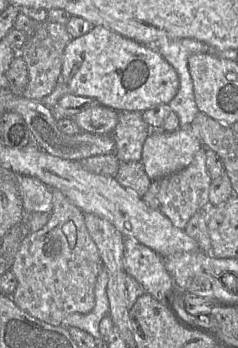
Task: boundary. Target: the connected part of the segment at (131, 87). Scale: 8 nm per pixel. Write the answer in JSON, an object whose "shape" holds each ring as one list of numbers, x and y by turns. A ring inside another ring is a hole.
{"shape":[[103,26,71,39,63,54,61,79,70,94,97,100,117,112,144,112,169,104,179,90,175,69,153,47,125,38]]}

